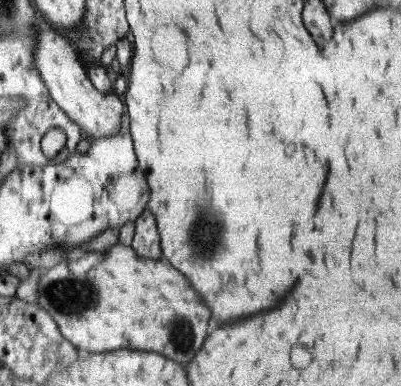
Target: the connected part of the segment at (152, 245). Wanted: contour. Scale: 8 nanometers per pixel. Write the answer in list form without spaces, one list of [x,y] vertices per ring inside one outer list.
[[[146,208],[144,213],[140,214],[139,218],[134,221],[135,231],[131,246],[139,256],[155,260],[162,259],[160,236],[153,213]]]

